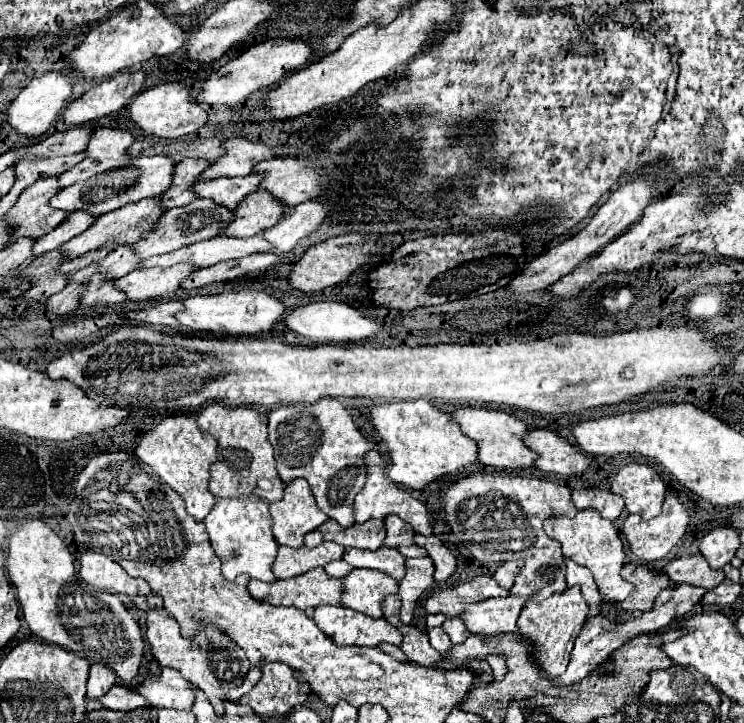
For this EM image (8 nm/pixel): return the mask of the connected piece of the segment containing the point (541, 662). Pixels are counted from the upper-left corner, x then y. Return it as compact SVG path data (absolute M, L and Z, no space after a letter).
M579 586L575 588L567 588L561 594L549 596L545 600L537 600L535 596L531 600L527 600L527 604L521 610L521 616L517 620L519 626L519 634L527 640L531 640L533 644L533 652L535 652L535 662L537 666L541 666L545 670L547 676L557 678L565 672L567 664L569 664L569 654L573 650L575 638L579 634L579 630L583 628L583 624L587 622L587 602L583 600Z

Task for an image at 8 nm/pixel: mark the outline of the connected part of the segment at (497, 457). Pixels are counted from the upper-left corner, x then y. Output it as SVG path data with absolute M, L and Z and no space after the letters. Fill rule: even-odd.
M459 408L449 414L455 424L459 424L461 432L477 442L479 448L479 462L485 466L495 468L523 468L531 466L535 460L535 452L531 452L523 442L523 434L527 432L527 426L515 418L513 414L499 412L499 410L485 410L485 408Z

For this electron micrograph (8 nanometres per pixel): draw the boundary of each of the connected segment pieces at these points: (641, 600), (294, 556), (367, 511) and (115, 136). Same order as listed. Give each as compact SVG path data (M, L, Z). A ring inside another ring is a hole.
M626 564L621 571L622 577L634 584L633 594L619 602L617 608L619 610L649 610L653 606L656 597L661 590L669 588L669 578L667 576L657 576L655 572L647 570L647 567Z
M323 542L317 548L279 546L279 554L277 554L275 562L273 562L273 574L277 578L299 576L299 574L307 572L309 568L325 566L331 560L341 560L343 550L345 548L335 544L335 542Z
M371 450L367 456L365 456L365 468L367 468L367 482L363 486L363 490L355 496L355 504L353 504L353 516L355 516L355 522L363 524L371 518L385 518L387 514L395 514L399 516L403 522L411 524L411 528L423 536L429 536L431 534L431 524L429 524L429 518L427 518L427 508L415 500L409 490L405 490L403 486L391 482L387 478L387 468L385 468L385 460L381 458L379 452Z
M95 128L95 134L87 146L87 158L75 168L61 174L59 186L67 188L75 182L99 176L111 168L123 168L131 160L129 146L135 142L135 136L129 130L121 128Z

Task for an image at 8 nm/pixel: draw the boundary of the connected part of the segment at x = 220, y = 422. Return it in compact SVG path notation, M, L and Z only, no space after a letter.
M211 402L197 414L197 424L203 432L215 436L219 448L219 460L211 464L209 492L213 496L237 498L241 494L257 494L269 502L277 502L283 496L283 482L275 468L273 446L267 442L267 424L263 424L257 410L247 406L229 408L225 404Z

